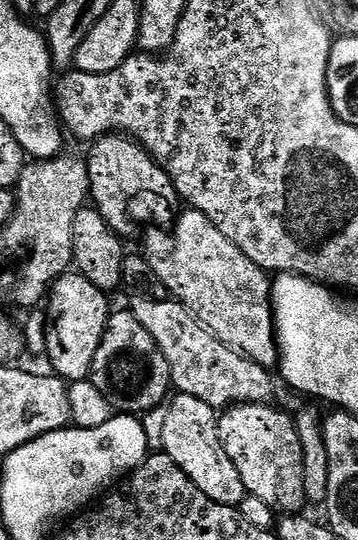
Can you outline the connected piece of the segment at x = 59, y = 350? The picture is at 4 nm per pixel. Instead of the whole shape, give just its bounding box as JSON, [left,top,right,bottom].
[45,273,108,384]

